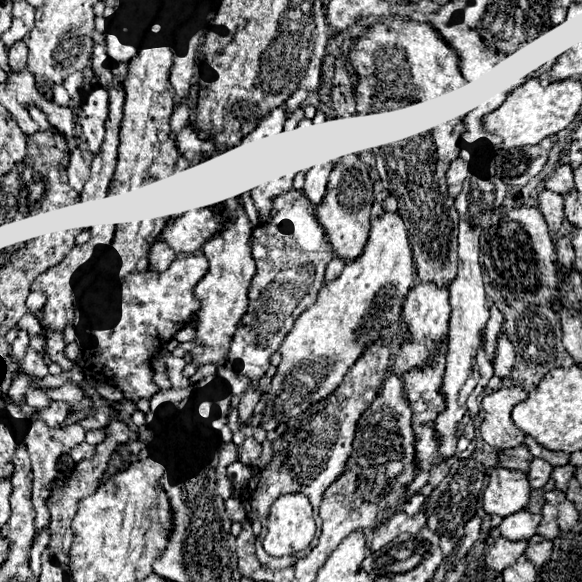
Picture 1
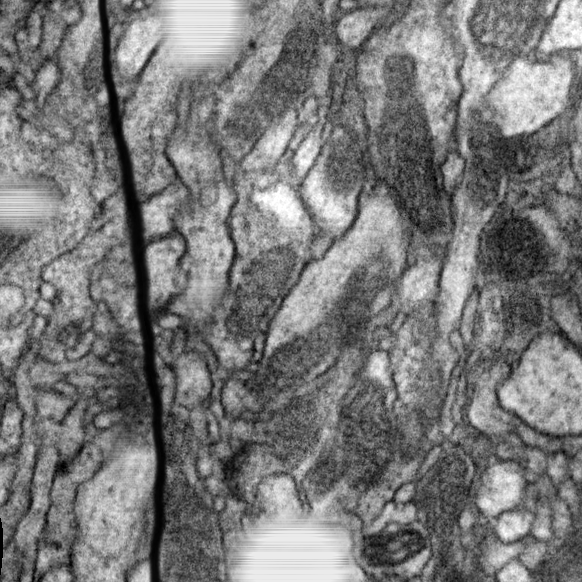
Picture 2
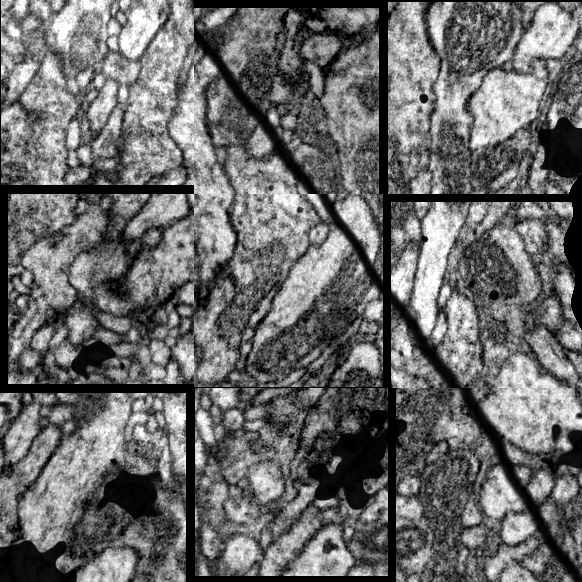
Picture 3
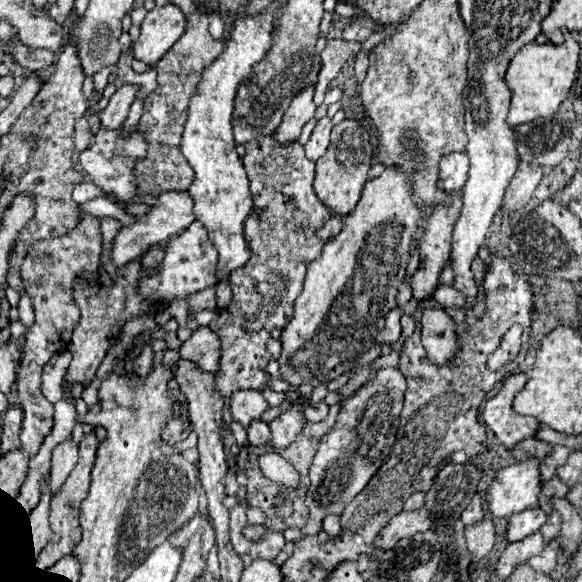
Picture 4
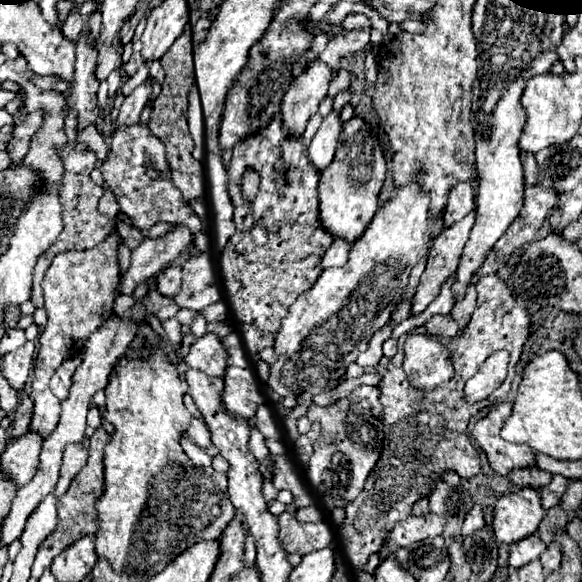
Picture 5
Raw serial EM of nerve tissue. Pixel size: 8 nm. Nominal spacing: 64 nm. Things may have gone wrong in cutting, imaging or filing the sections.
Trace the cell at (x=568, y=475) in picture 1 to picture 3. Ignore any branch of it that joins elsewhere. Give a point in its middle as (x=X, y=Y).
(x=542, y=486)

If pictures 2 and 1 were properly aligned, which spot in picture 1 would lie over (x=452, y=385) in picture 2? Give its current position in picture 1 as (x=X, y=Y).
(x=468, y=408)

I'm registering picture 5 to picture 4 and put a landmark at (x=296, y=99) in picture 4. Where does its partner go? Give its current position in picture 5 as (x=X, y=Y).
(x=297, y=92)

